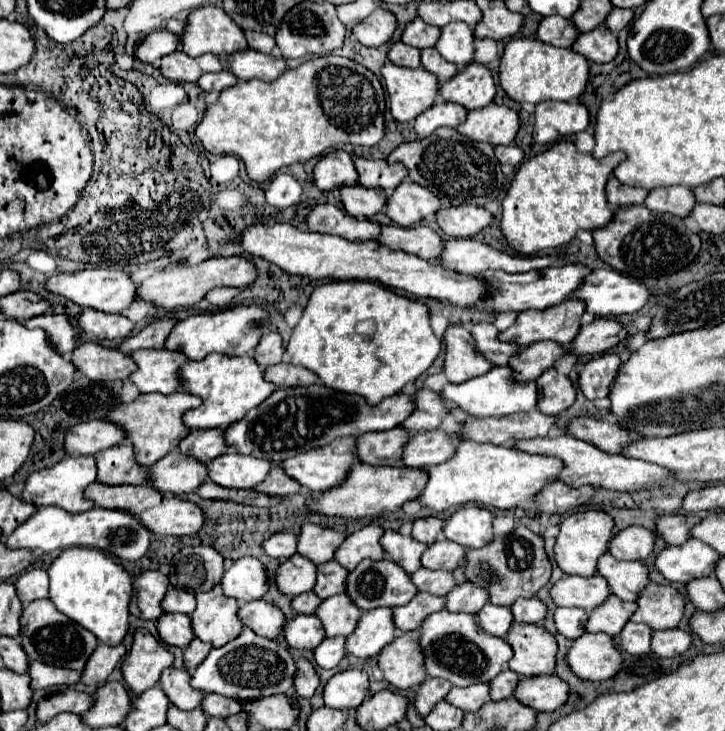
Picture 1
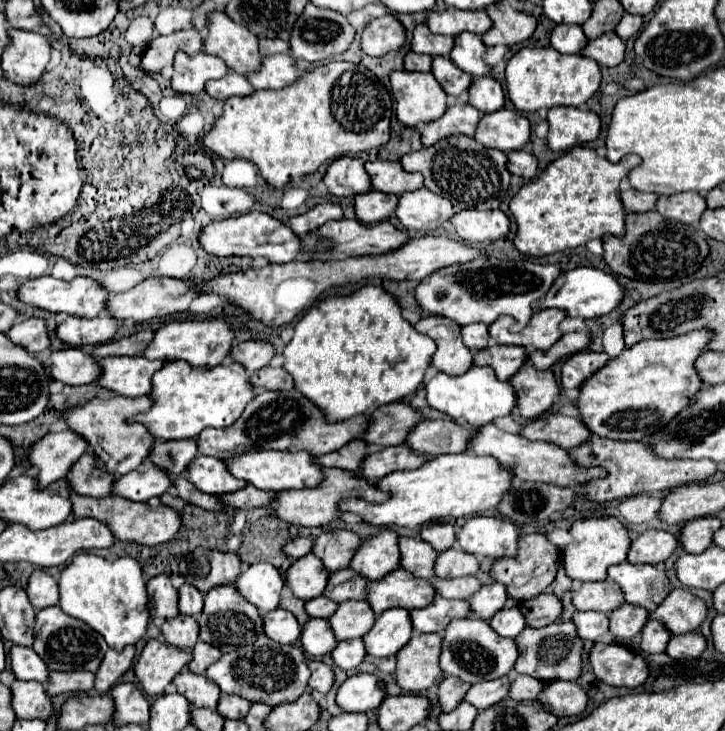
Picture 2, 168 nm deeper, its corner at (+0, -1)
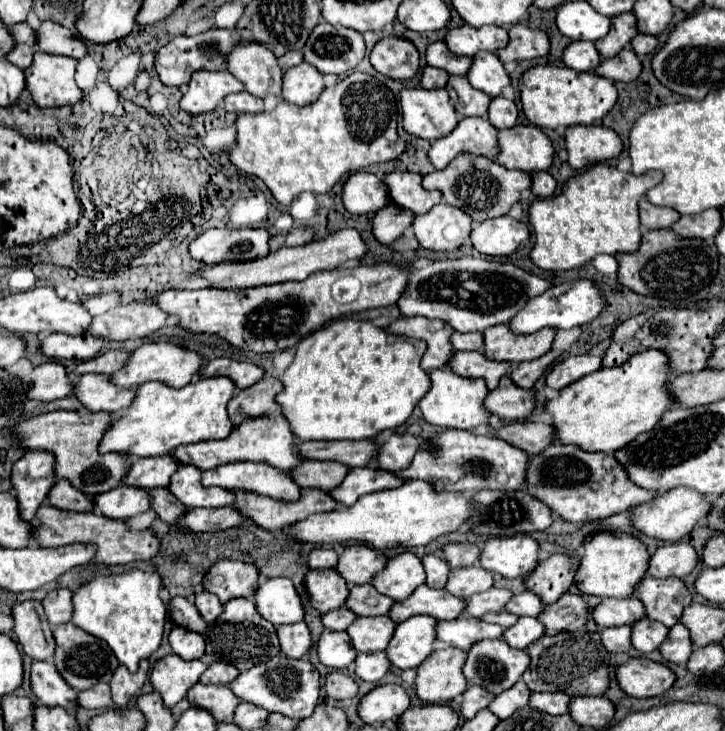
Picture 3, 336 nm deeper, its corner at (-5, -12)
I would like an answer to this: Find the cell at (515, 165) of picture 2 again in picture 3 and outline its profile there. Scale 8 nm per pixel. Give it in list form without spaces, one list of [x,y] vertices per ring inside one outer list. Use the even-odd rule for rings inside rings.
[[[532,172],[532,194],[534,196],[552,196],[556,190],[556,180],[548,172]]]

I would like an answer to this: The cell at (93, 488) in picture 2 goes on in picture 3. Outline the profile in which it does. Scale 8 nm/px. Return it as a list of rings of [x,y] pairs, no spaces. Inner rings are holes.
[[[58,480],[54,488],[48,494],[48,502],[62,510],[72,512],[92,512],[94,510],[94,496],[86,496],[78,492],[72,484],[66,484],[66,480]]]

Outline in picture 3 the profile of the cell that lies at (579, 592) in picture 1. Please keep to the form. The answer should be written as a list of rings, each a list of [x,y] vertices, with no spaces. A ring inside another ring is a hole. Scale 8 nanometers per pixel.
[[[634,596],[630,598],[604,598],[594,610],[592,610],[594,622],[598,628],[608,628],[608,626],[624,626],[640,620],[644,616],[644,606],[640,600]]]

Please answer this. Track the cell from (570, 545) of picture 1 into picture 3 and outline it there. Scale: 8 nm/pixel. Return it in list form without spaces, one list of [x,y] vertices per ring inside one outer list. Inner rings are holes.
[[[596,532],[584,540],[584,556],[574,576],[574,584],[582,594],[600,598],[628,598],[648,570],[648,558],[650,554],[646,546],[632,534],[620,532],[620,536],[616,536],[612,532]]]

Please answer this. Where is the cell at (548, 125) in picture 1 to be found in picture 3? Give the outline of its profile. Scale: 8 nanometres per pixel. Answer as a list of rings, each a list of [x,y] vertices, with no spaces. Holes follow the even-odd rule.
[[[574,126],[566,128],[568,164],[574,170],[584,170],[596,162],[610,160],[620,154],[622,142],[614,130],[606,126]]]

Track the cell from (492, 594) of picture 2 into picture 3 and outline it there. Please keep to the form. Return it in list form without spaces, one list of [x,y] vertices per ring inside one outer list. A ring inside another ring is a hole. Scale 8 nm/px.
[[[522,592],[518,596],[512,596],[506,604],[506,612],[516,614],[516,616],[538,616],[542,612],[542,608],[544,608],[544,604],[532,592]]]

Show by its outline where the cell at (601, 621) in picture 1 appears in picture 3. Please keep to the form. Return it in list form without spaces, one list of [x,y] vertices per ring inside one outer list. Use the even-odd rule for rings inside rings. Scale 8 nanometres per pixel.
[[[640,618],[630,628],[632,628],[632,648],[642,654],[656,650],[666,640],[668,634],[668,628],[664,624],[652,622],[648,618]]]

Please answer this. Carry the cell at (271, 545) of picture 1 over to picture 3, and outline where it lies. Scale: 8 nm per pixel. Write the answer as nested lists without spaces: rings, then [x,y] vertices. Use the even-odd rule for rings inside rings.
[[[314,548],[310,554],[308,554],[308,568],[334,568],[338,562],[338,556],[336,556],[336,550],[334,548]]]

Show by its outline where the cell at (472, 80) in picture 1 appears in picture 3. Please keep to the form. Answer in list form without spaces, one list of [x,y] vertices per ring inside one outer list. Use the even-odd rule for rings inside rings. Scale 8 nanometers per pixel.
[[[496,96],[492,98],[490,102],[490,108],[488,108],[488,120],[494,128],[512,128],[516,124],[516,118],[518,118],[518,108],[512,100],[504,98],[504,96]]]

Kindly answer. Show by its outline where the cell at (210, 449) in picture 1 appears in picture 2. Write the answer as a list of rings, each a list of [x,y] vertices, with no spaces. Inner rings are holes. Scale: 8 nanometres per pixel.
[[[159,441],[153,445],[149,453],[149,461],[167,471],[167,475],[175,477],[185,471],[185,465],[189,465],[189,459],[193,459],[197,453],[197,441]]]

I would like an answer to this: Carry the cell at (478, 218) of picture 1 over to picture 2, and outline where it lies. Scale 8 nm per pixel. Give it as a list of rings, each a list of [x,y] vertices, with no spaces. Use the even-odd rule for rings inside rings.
[[[467,209],[457,213],[451,223],[455,225],[459,237],[469,243],[483,243],[483,241],[497,241],[509,233],[509,217],[501,211],[477,211]]]

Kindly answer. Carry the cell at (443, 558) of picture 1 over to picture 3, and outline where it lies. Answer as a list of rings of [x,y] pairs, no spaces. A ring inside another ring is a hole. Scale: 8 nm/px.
[[[480,566],[456,568],[456,570],[450,570],[450,580],[446,584],[446,590],[466,600],[476,592],[488,590],[492,586],[492,580],[494,580],[492,574]]]

